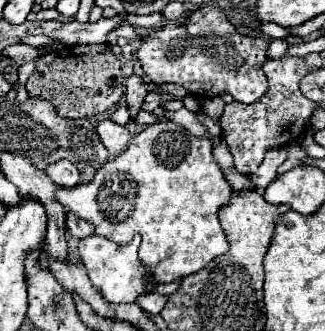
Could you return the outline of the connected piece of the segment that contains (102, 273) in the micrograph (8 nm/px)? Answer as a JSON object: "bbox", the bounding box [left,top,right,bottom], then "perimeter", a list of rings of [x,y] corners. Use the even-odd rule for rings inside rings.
{"bbox":[78,234,158,304],"perimeter":[[[92,234],[88,238],[80,240],[78,252],[82,258],[82,264],[88,270],[88,276],[92,280],[92,284],[96,288],[100,288],[102,296],[112,302],[112,304],[120,304],[120,302],[136,302],[138,296],[142,296],[148,290],[148,284],[158,284],[154,280],[154,274],[148,270],[148,266],[144,266],[138,258],[138,246],[140,246],[140,236],[134,236],[130,242],[126,244],[114,244],[108,242],[106,238]]]}

